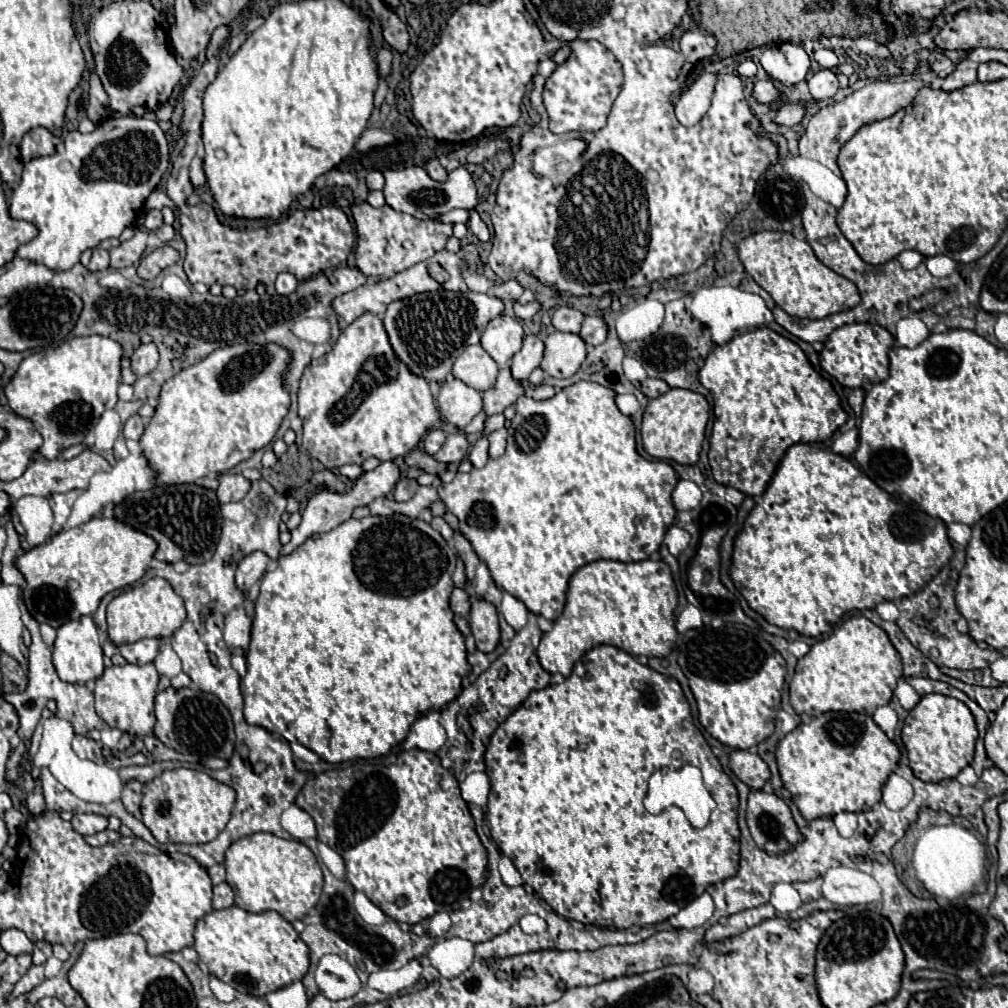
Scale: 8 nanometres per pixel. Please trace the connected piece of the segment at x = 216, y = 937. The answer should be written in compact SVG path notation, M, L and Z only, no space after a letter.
M236 905L210 911L196 923L194 949L210 975L232 985L240 993L256 997L300 981L308 971L306 943L276 911L248 913Z

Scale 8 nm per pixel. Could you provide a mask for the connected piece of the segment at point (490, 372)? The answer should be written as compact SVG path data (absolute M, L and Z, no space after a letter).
M480 345L468 347L452 365L452 375L480 393L496 383L496 373L498 365Z

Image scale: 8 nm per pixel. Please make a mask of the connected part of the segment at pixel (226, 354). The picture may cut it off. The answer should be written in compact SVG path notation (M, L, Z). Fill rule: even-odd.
M240 343L220 347L200 363L182 369L178 375L168 379L162 385L156 413L152 415L140 439L144 455L158 471L158 483L194 483L208 473L226 473L240 461L250 459L254 451L272 443L282 419L290 409L290 393L284 387L286 373L290 369L290 357L290 351L276 343Z

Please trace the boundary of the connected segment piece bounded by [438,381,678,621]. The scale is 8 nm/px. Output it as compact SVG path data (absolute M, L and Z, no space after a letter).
M578 381L578 383L558 391L552 399L546 399L546 401L534 401L532 397L526 397L526 395L520 397L516 401L516 415L508 427L506 453L498 459L488 459L488 463L482 469L472 469L470 473L456 473L452 483L442 483L438 487L440 499L444 501L448 511L452 511L460 521L458 531L472 543L476 555L488 565L496 587L512 593L516 599L520 599L528 607L530 613L542 615L548 621L554 621L556 617L560 617L564 603L566 603L568 579L578 567L598 561L598 559L614 559L614 561L622 561L622 563L644 561L654 551L658 551L658 547L662 545L664 533L676 519L676 509L674 509L672 497L670 497L672 489L678 483L676 471L664 461L648 461L638 455L636 439L634 439L634 425L632 425L630 417L626 417L618 411L614 397L616 397L616 393L612 393L612 389L596 385L592 381Z

